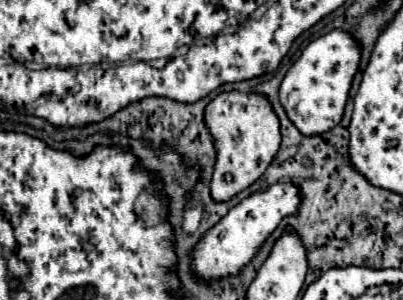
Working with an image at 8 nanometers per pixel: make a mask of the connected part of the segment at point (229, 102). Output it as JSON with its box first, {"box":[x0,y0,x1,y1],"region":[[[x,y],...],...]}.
{"box":[203,90,281,202],"region":[[[231,90],[231,92],[221,92],[205,106],[203,122],[213,138],[217,151],[216,163],[209,184],[211,198],[213,202],[227,202],[241,190],[249,188],[259,176],[263,176],[263,172],[275,158],[281,144],[279,116],[273,112],[273,106],[267,100],[267,96]]]}

